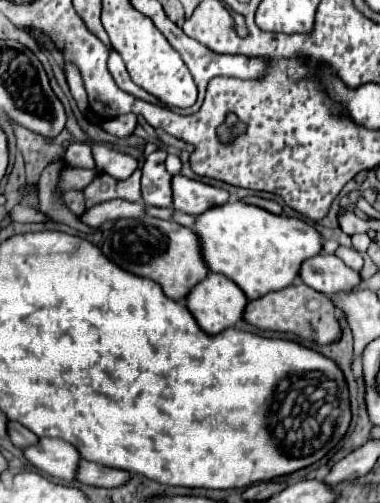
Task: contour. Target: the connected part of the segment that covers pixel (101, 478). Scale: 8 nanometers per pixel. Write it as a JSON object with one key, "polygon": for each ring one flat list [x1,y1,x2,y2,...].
{"polygon":[[81,461,75,473,75,479,85,485,95,485,95,487,119,487,129,479,127,471,97,465,97,463,87,463]]}

